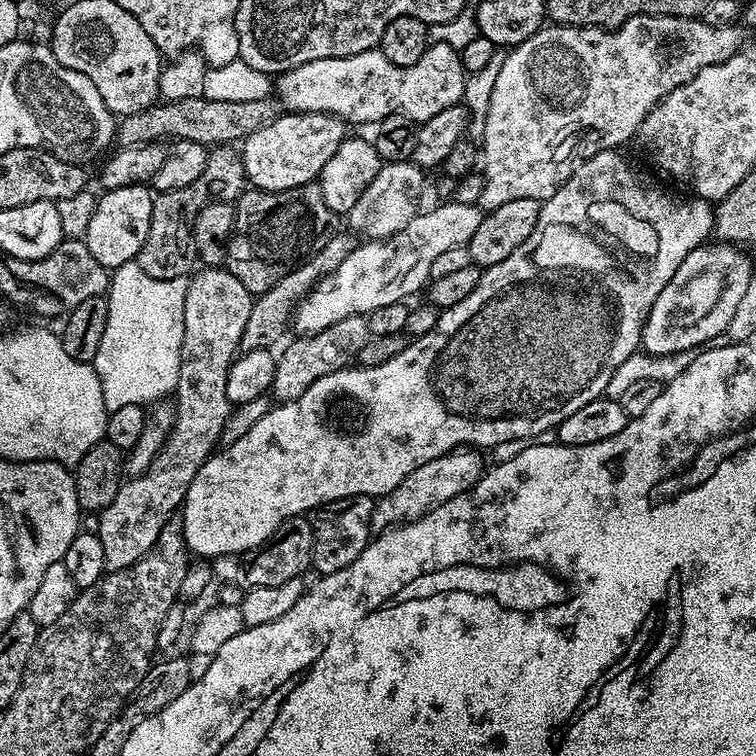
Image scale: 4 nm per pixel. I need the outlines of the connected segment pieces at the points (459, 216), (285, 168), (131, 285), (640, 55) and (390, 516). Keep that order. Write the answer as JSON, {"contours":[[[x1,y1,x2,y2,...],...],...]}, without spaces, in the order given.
{"contours":[[[455,202,437,203,437,208,429,212,421,211,398,234,389,240,369,240,353,247,352,253,326,278,322,278,310,290,310,294,300,304,294,313,295,331,302,336,312,336,315,332,326,330,326,326,334,326,334,322,342,322,342,318,351,316,368,316,380,306,389,306,390,303,407,301,416,291,423,289,430,280,430,266,438,259,438,254,450,250,454,246,465,246,470,238,474,238,474,230,483,222,485,213,477,205,460,205]],[[288,112,270,126,254,130,242,141,244,169,248,184,264,192,281,192,291,188,303,189,319,177,320,172,334,158,334,150,346,138,345,121,325,112]],[[139,263,123,264,111,273,108,291,108,317,106,330,102,330,102,342,98,342,98,354,94,361,98,381,102,386,102,397,109,412,122,410,122,406,139,404,148,406,151,400,171,397,176,390,178,370,182,358,184,341,184,303,188,280,183,276,159,280,150,278]],[[631,16,625,24,611,30,590,28,587,26,545,26,540,31,526,38,526,42,511,49,502,62,502,68,495,79,494,90,490,95,489,113,486,114,485,136,482,143,482,164,484,167,484,189,479,200,479,207,491,210,498,206,506,206,506,202,514,202,514,198,534,198,545,201,552,197,572,176,572,171,582,160,588,160,594,154,605,150,616,150,628,139,635,137,640,131,640,124,650,114,654,105,665,100,678,86,690,82,706,66,714,66,726,58,730,58,745,43,746,37,739,32,739,27,723,24,715,28,705,24,703,19,686,16]],[[457,450,430,462,422,462,418,470,410,470,410,474,406,474,402,482,394,486,394,490,376,500,376,509,372,515,373,533,383,534,393,528,401,528,403,524,420,520,430,510,442,506,442,502,450,502,450,498,474,487,486,468,480,456,483,455,476,450]]]}

